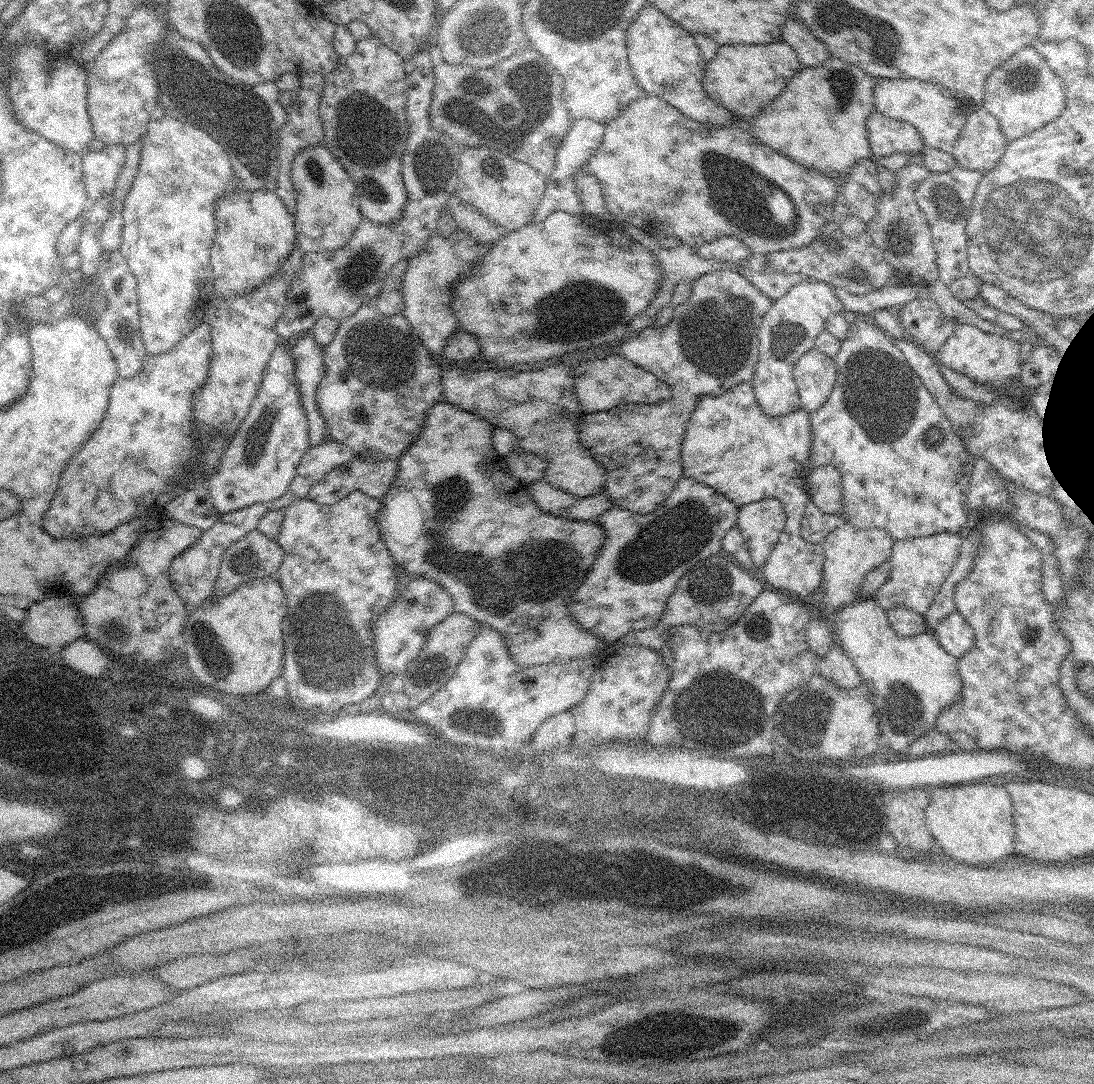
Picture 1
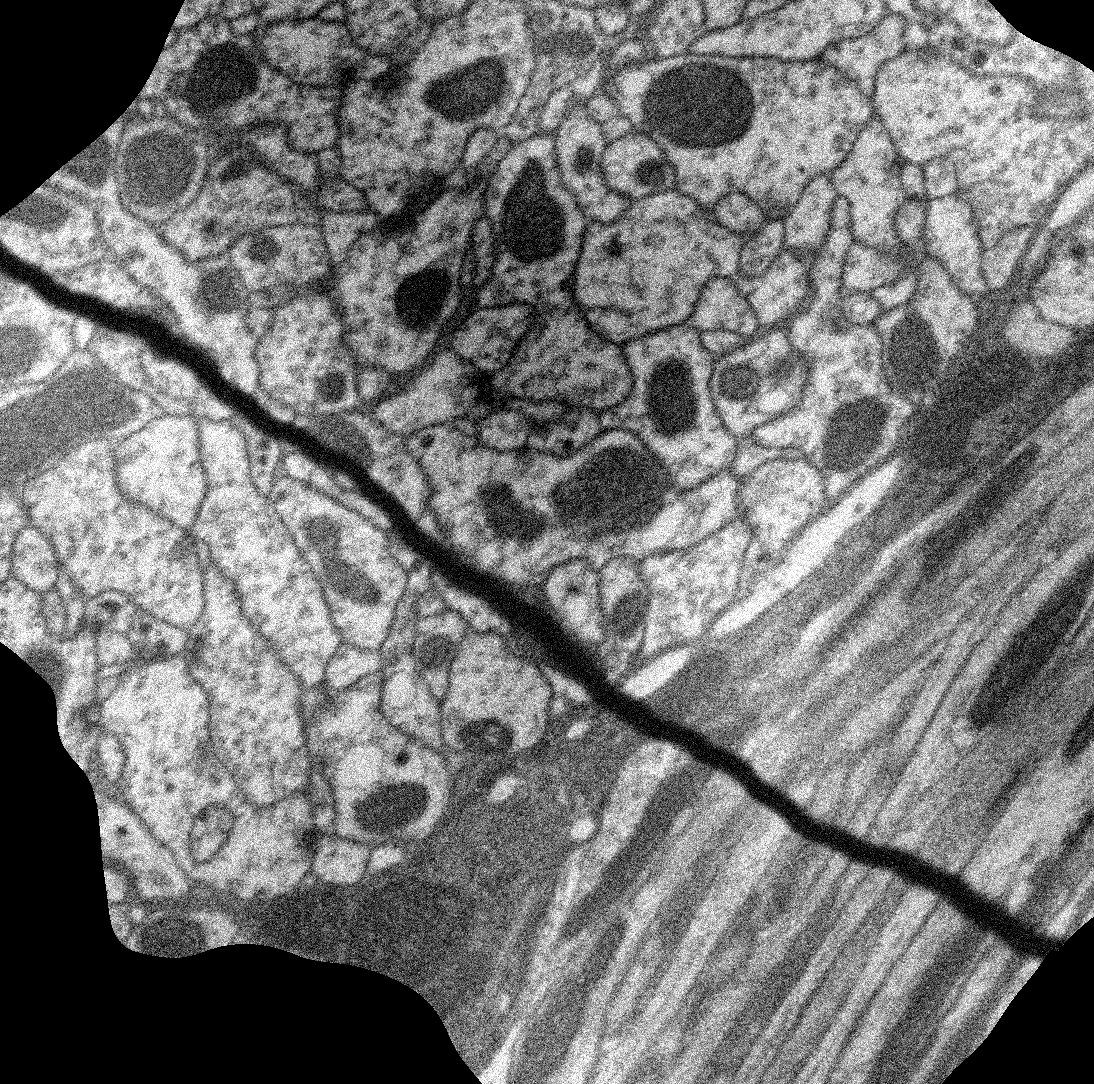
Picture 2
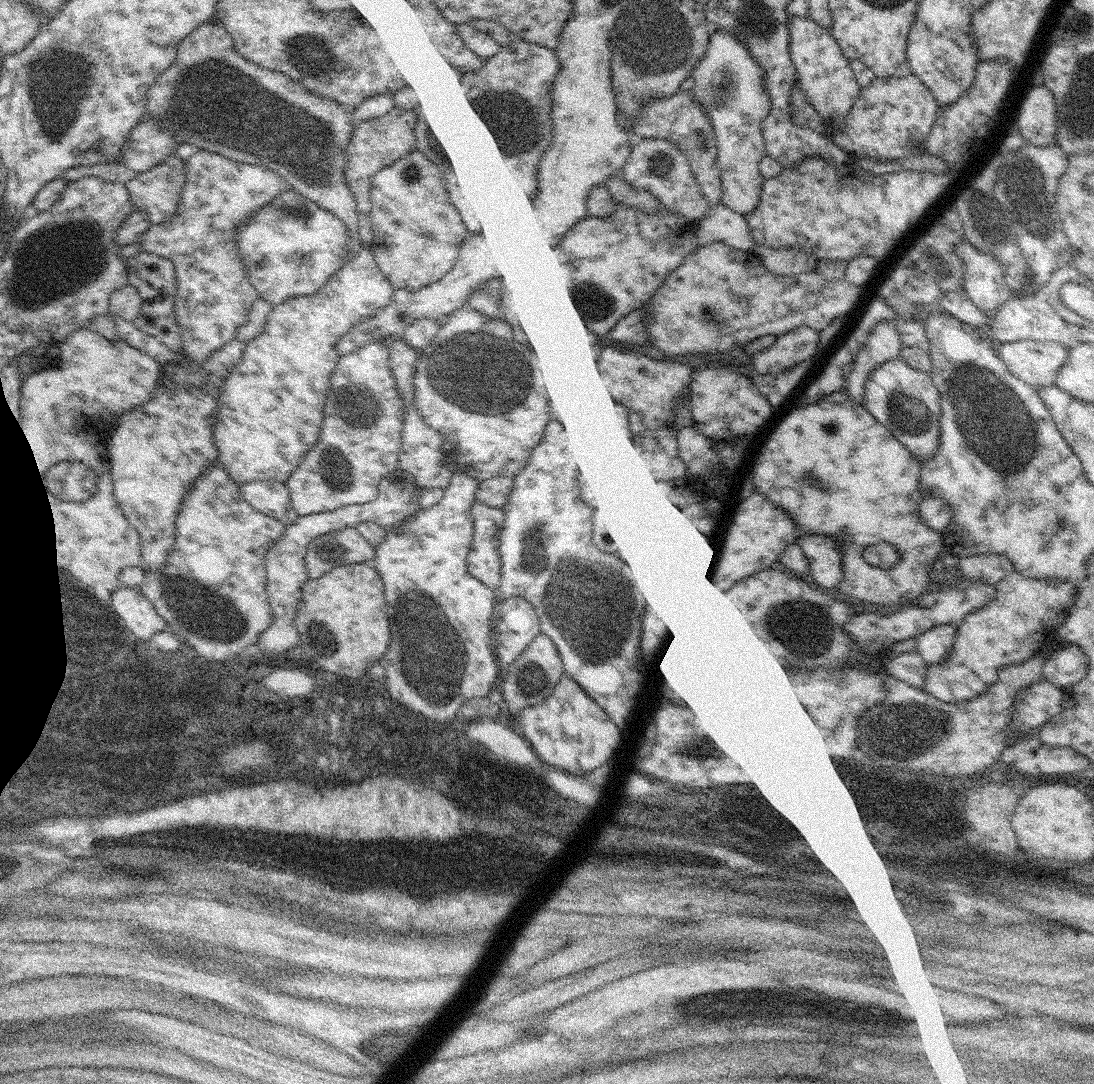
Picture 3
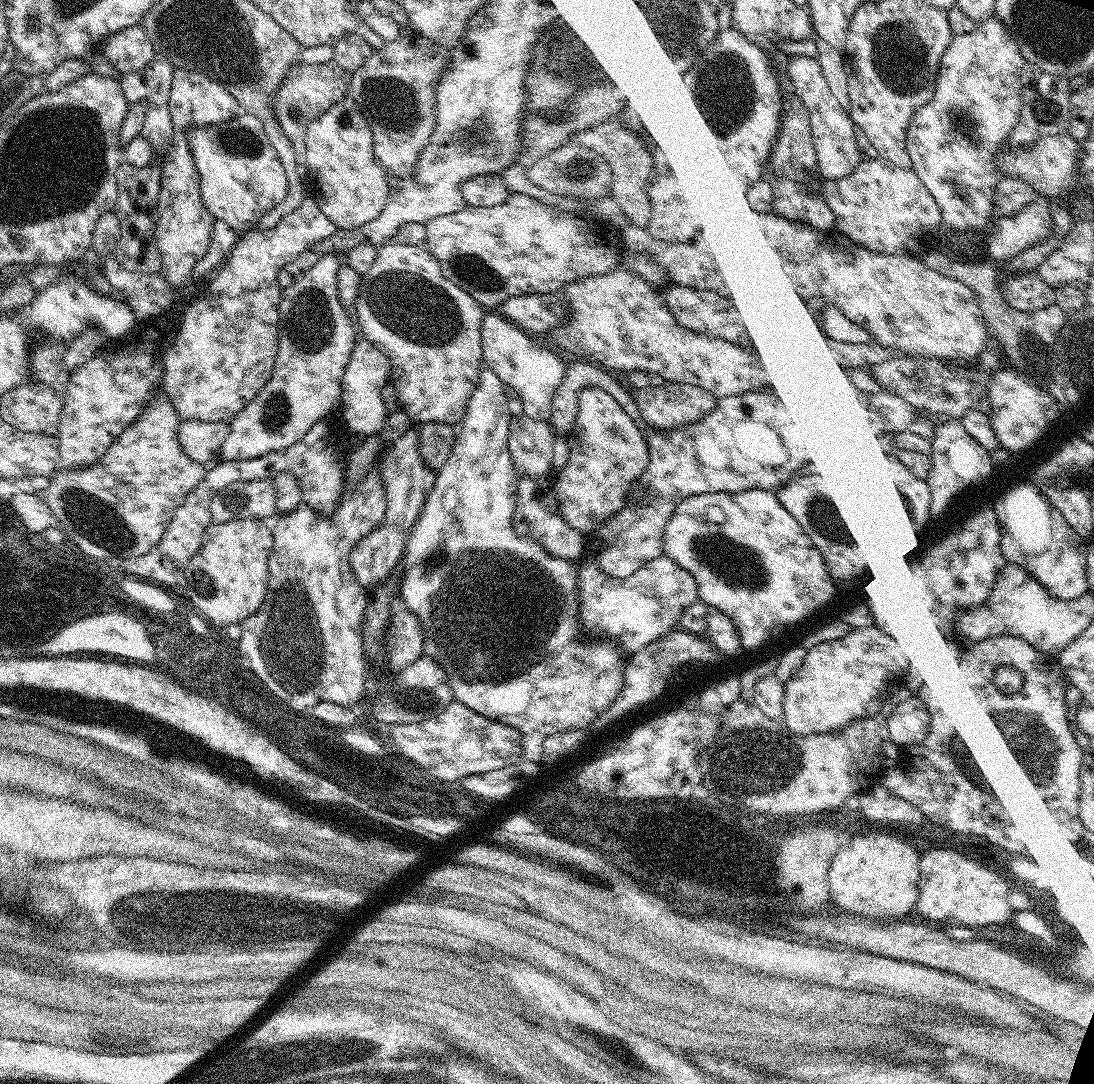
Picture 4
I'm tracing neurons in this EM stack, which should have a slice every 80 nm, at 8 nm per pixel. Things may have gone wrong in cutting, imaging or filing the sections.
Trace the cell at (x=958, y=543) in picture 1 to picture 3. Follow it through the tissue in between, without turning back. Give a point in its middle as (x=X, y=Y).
(x=1023, y=621)

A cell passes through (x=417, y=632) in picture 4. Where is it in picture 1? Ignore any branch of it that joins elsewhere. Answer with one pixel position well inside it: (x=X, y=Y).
(x=401, y=631)

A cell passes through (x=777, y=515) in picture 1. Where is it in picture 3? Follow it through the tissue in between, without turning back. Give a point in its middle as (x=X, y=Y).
(x=826, y=570)

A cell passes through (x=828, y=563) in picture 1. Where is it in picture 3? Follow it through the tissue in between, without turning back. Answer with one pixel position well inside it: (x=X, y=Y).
(x=990, y=569)

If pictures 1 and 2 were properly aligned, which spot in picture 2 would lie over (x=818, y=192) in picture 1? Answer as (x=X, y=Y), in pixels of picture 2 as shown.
(x=500, y=24)

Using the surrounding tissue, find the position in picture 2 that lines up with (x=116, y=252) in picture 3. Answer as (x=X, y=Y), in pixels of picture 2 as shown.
(x=65, y=627)

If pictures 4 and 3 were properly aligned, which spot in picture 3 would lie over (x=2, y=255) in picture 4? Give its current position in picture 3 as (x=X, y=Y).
(x=21, y=344)

